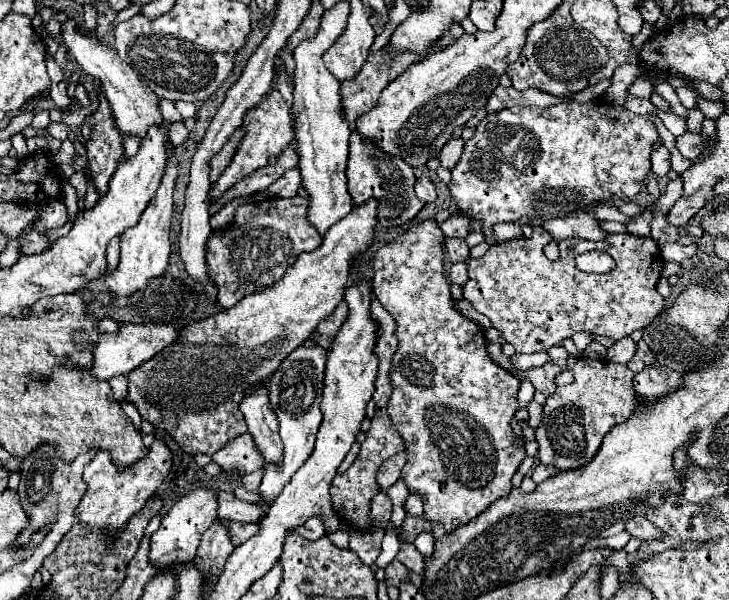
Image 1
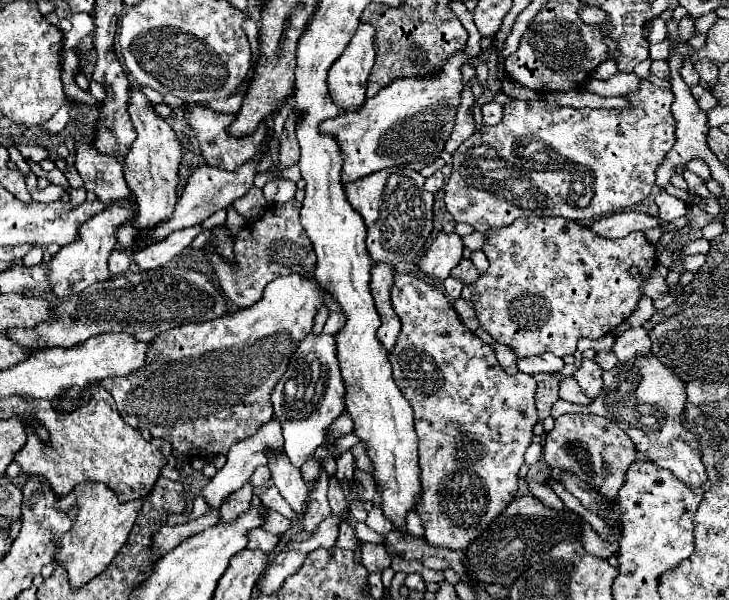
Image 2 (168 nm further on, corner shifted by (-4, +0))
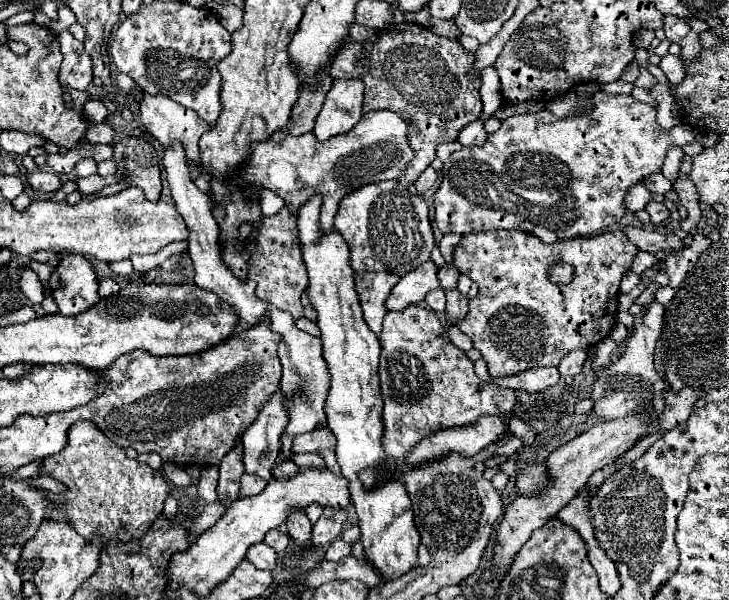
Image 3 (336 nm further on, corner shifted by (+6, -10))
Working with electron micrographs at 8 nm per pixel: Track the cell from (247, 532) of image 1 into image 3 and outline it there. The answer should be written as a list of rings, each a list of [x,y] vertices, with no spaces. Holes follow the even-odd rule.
[[[256,543],[254,547],[250,547],[248,555],[246,555],[258,569],[264,571],[272,571],[276,567],[276,551],[272,551],[272,547],[268,547],[266,543]]]

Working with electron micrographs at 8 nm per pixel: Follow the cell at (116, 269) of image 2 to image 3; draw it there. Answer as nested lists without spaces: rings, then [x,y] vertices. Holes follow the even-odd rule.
[[[104,277],[104,279],[100,279],[100,297],[102,299],[108,299],[108,297],[112,297],[112,295],[116,295],[116,291],[120,291],[120,285],[116,283],[116,281],[112,281],[112,279],[108,279],[108,277]]]

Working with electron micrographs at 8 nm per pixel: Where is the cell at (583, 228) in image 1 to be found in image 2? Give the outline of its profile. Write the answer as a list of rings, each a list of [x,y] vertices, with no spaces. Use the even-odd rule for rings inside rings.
[[[620,211],[610,217],[602,217],[590,225],[590,231],[598,233],[600,237],[622,239],[632,231],[644,231],[648,227],[658,227],[658,219],[638,211]]]

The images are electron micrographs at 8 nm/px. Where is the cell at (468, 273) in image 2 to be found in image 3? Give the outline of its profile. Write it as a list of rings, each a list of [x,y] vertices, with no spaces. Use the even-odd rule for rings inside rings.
[[[458,289],[446,291],[446,299],[446,321],[448,325],[458,325],[458,321],[468,313],[468,299]]]

